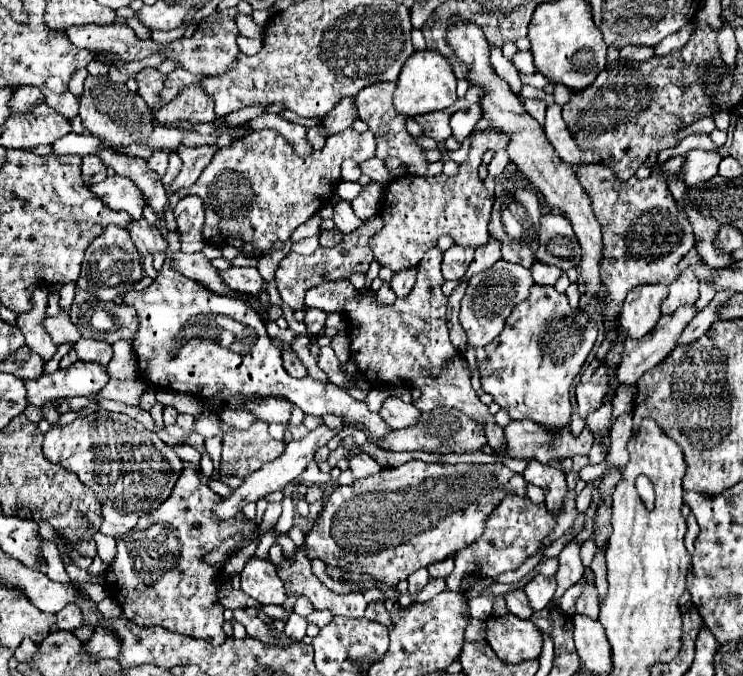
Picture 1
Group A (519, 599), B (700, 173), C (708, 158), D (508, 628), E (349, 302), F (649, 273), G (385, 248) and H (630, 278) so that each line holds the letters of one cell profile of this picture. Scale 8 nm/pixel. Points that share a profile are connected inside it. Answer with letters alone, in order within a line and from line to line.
A
B C
D
E
F H
G

